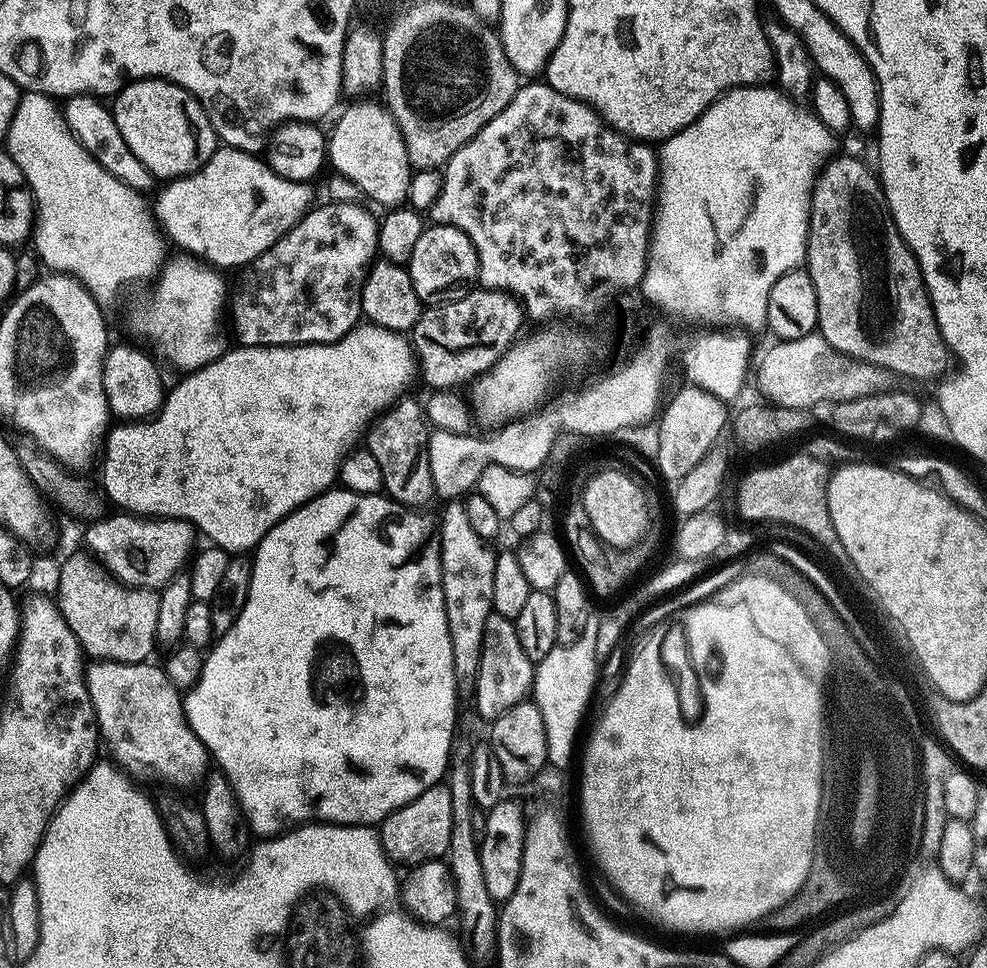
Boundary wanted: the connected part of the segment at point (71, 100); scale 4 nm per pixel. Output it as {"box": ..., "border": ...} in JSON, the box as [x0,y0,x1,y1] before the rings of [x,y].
{"box":[63,96,154,193],"border":[[[70,96],[63,101],[63,116],[66,126],[73,132],[74,138],[114,176],[126,186],[134,187],[140,193],[147,193],[147,188],[154,183],[152,171],[126,146],[126,138],[122,138],[122,130],[118,130],[118,122],[114,122],[111,107],[103,99],[94,96]]]}

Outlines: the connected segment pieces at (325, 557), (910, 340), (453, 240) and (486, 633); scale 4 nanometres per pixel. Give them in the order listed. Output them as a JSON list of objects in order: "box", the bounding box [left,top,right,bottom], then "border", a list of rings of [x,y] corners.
[{"box":[183,486,458,838],"border":[[[336,486],[327,492],[323,492],[321,496],[314,497],[309,504],[303,504],[301,508],[296,508],[285,520],[279,520],[256,545],[252,558],[253,560],[250,560],[252,569],[250,594],[246,598],[246,606],[242,606],[242,614],[238,614],[234,626],[230,626],[230,630],[223,633],[211,645],[210,651],[203,657],[200,677],[197,678],[196,683],[191,688],[187,689],[186,695],[183,697],[184,713],[188,719],[188,724],[194,730],[196,737],[208,749],[208,755],[214,761],[215,767],[224,773],[224,777],[230,782],[230,786],[234,786],[234,794],[240,803],[243,819],[246,821],[247,827],[249,824],[257,832],[257,837],[271,838],[291,829],[293,826],[309,822],[358,824],[361,826],[379,825],[380,821],[386,819],[389,814],[397,812],[398,809],[410,802],[414,802],[414,798],[418,798],[423,792],[430,790],[445,779],[450,767],[452,742],[458,732],[458,719],[456,720],[456,684],[458,685],[458,677],[454,670],[454,654],[452,653],[450,630],[448,629],[446,606],[444,605],[444,591],[442,590],[440,533],[437,517],[435,515],[427,516],[424,510],[420,508],[407,508],[387,494],[362,494],[361,492],[350,492],[343,486]]]},{"box":[806,155,950,380],"border":[[[833,155],[820,169],[819,175],[816,177],[816,183],[812,187],[812,201],[808,210],[806,267],[814,282],[814,290],[818,294],[818,332],[821,336],[824,336],[826,342],[834,350],[859,354],[859,360],[872,364],[873,369],[885,368],[888,372],[897,372],[898,375],[909,376],[912,380],[928,380],[931,376],[936,375],[936,377],[939,377],[945,371],[943,368],[947,366],[948,360],[950,364],[950,353],[940,333],[940,327],[936,321],[936,312],[932,309],[932,300],[928,296],[928,287],[924,285],[924,276],[920,273],[920,264],[916,261],[916,255],[910,251],[908,243],[902,238],[902,234],[894,222],[892,211],[888,209],[888,203],[884,197],[884,189],[880,187],[879,175],[873,169],[871,172],[856,156]]]},{"box":[406,224,480,302],"border":[[[432,224],[425,227],[422,238],[418,238],[414,254],[408,259],[406,267],[417,298],[421,302],[459,300],[477,283],[480,275],[478,254],[470,238],[465,232],[449,224]]]},{"box":[474,614,534,722],"border":[[[495,614],[486,618],[486,628],[482,630],[480,661],[474,677],[477,714],[485,716],[485,721],[491,722],[506,714],[506,710],[516,704],[525,703],[526,697],[533,691],[533,673],[534,662],[526,658],[526,650],[522,650],[522,642],[518,642],[515,623],[505,616]]]}]

